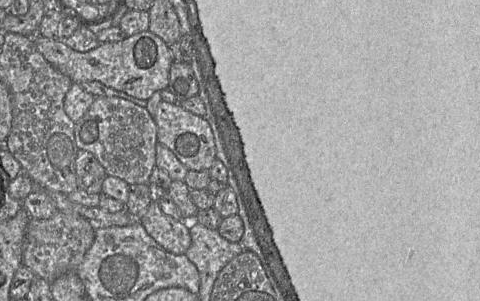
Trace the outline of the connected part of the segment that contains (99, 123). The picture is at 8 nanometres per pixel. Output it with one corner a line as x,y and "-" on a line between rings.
114,96
95,97
93,103
74,126
78,149
92,153
104,167
107,175
120,178
131,184
149,184
149,177
156,167
157,127
145,107

